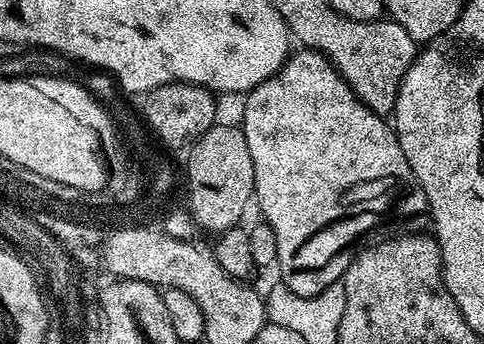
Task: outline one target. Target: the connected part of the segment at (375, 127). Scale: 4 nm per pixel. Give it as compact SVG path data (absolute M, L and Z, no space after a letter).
M298 50L286 57L286 63L282 69L272 78L268 78L264 82L260 82L260 86L256 86L251 92L245 93L244 100L246 105L242 108L242 120L240 119L240 127L244 138L248 142L248 154L252 154L252 170L254 171L254 194L256 197L256 208L262 211L261 219L272 228L276 236L276 254L279 256L282 252L286 252L285 268L310 268L310 276L294 276L294 289L300 295L318 295L318 262L326 260L329 255L334 252L341 252L338 249L338 242L334 244L324 244L324 236L320 238L312 238L310 240L310 228L318 228L318 220L324 220L324 210L326 204L334 204L336 199L336 190L348 187L353 180L366 180L367 174L381 174L382 172L393 173L396 178L401 180L404 174L409 172L408 158L404 158L404 150L400 150L400 142L395 134L393 127L383 117L378 116L372 110L368 110L368 106L364 106L356 98L356 94L346 84L346 79L338 73L330 65L326 57L318 52L309 50Z

